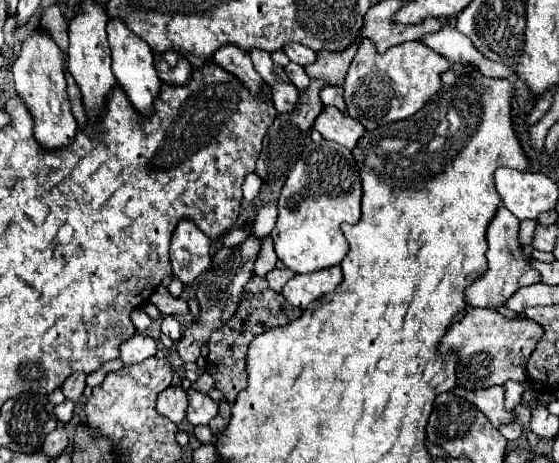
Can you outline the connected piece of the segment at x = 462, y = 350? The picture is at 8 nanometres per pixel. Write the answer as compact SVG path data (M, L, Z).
M469 307L463 321L453 323L445 337L439 343L441 353L455 353L457 355L457 387L467 391L487 389L493 385L505 385L509 379L513 381L529 381L527 377L527 361L541 339L541 325L531 323L527 317L521 319L505 319L495 309L481 309Z

